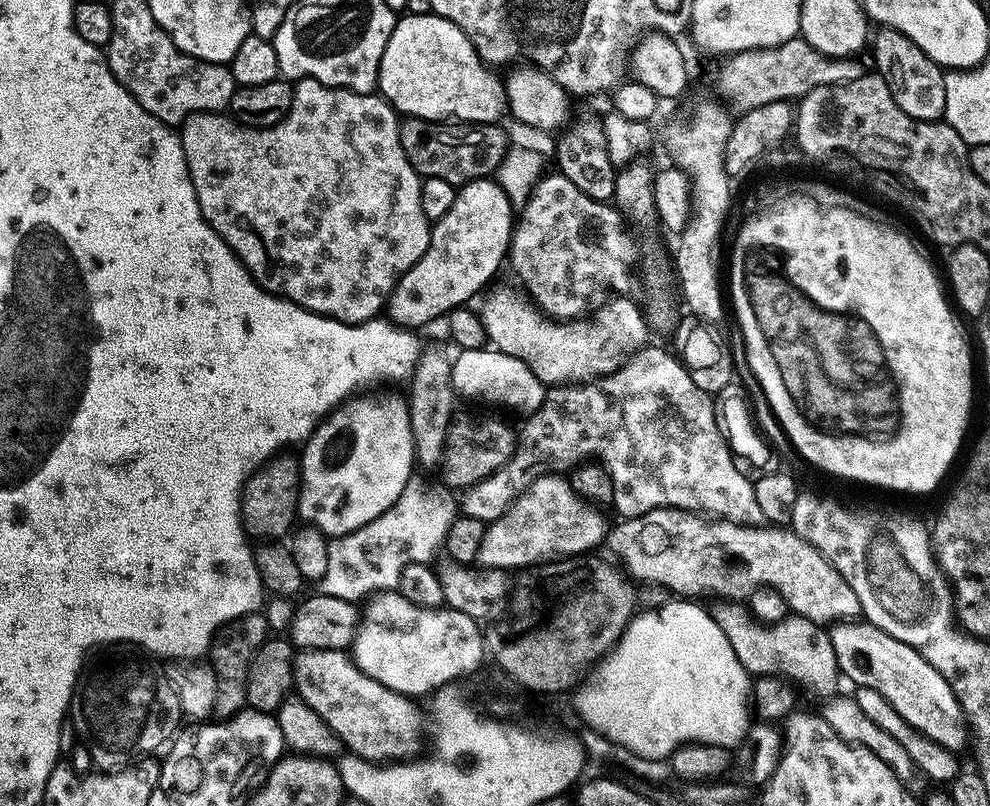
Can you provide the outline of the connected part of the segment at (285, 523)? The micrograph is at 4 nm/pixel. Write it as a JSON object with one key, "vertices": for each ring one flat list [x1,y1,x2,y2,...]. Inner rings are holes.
{"vertices":[[288,454,277,455,275,458,269,460,267,464,257,468,255,474,253,474,252,477,250,477,250,479,244,483,244,489,242,489,240,492,240,519,243,523,245,533,247,533,247,535,251,537,253,541,260,540,256,542,276,542,281,539,279,536,285,535,284,537,287,537,289,533,293,531,294,525,292,525,292,519,295,521,298,516,298,513,296,511,296,503,298,502,298,498,300,497,300,466,295,455,284,455]]}

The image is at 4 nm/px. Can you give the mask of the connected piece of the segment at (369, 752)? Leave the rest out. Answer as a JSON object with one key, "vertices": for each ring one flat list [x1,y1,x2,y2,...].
{"vertices":[[300,650,293,662,295,691,338,734,345,749,374,764,412,762,424,748,424,716,415,699,403,696,382,682,374,682,357,666,347,651]]}

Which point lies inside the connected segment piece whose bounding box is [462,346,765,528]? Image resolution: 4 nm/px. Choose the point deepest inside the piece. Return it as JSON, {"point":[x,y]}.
{"point":[655,434]}

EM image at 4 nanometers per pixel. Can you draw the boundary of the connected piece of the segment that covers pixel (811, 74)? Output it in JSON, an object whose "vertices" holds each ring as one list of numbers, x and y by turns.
{"vertices":[[797,38,791,40,790,42,782,42,778,46,774,46,773,48,759,48,758,50,746,50,745,52,735,52,732,56,727,57,723,61,724,64,720,69,716,72,716,88,720,91,720,96,724,100,729,100,730,103,733,104,734,107,737,108,737,113,747,114,753,112,756,108,761,108,762,106,766,106,770,102,778,102,779,100,786,100,789,102,799,101,804,97,810,90,814,90,818,87,825,87,827,83,833,82,833,80,842,80,842,79,853,79,858,78,859,76,865,75,866,68,863,68,862,65,859,64,859,59,856,58,835,58,833,56,823,56,818,50,814,50,814,46,810,46,803,40,803,38]]}

